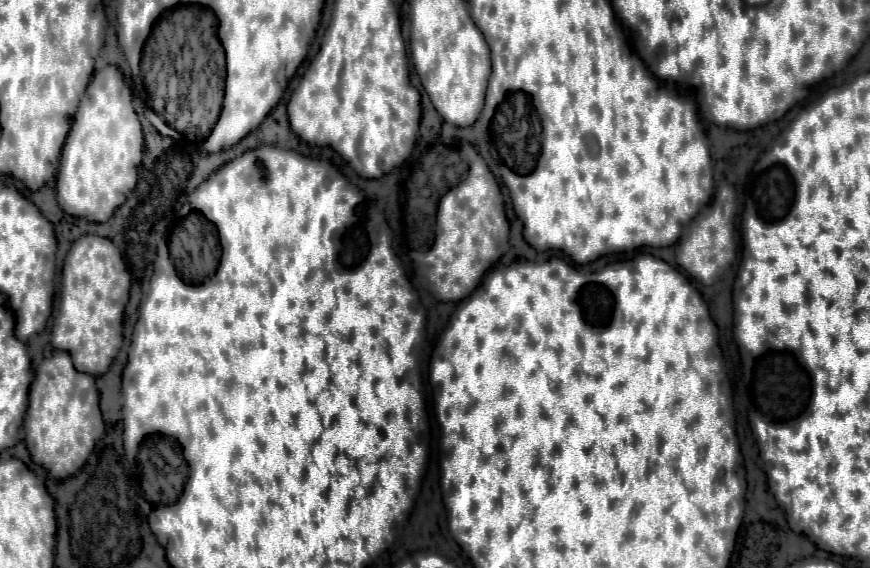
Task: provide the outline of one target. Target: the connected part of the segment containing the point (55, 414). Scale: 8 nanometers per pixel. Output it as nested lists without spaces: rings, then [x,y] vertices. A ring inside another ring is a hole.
[[[54,350],[52,356],[44,358],[38,366],[30,388],[30,406],[24,426],[26,446],[32,460],[44,466],[54,478],[68,478],[76,474],[92,454],[96,442],[104,432],[100,394],[94,376],[78,372],[74,368],[70,352]]]

